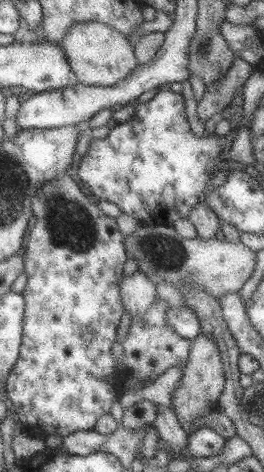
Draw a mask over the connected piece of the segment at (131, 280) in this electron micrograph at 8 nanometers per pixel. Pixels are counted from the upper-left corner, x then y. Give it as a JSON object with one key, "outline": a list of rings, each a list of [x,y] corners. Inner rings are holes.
{"outline":[[[141,271],[122,277],[119,290],[125,313],[130,317],[142,316],[155,299],[154,286]]]}

